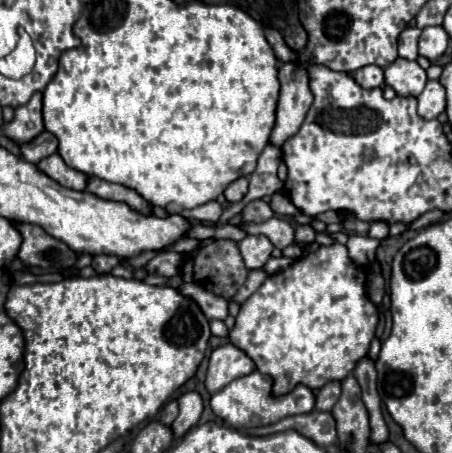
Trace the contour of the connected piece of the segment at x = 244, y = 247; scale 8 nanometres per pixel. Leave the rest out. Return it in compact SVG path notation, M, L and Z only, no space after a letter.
M246 236L242 242L238 242L238 248L248 270L262 268L274 250L272 242L266 236Z

